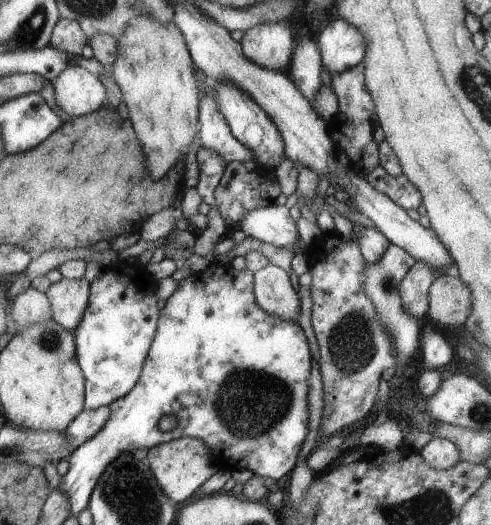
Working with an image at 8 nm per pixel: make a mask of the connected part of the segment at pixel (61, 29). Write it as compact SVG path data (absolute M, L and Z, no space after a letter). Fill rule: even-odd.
M59 19L53 27L50 45L74 56L81 55L83 48L89 42L76 20Z

